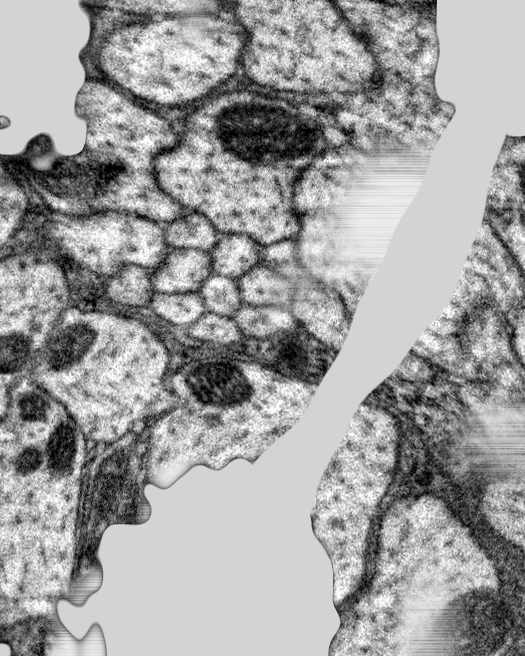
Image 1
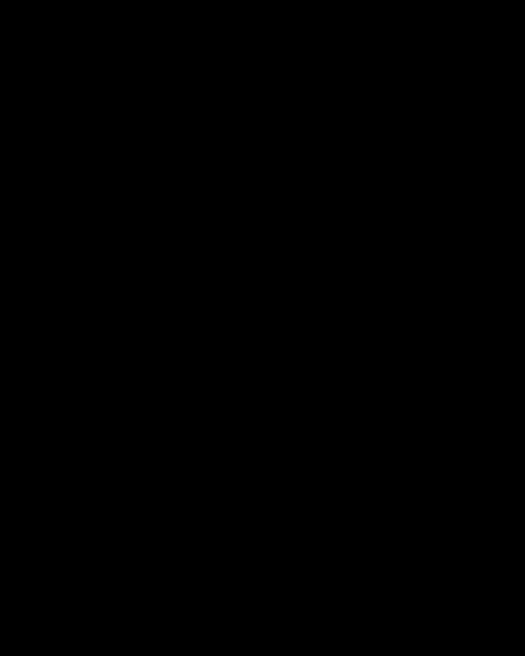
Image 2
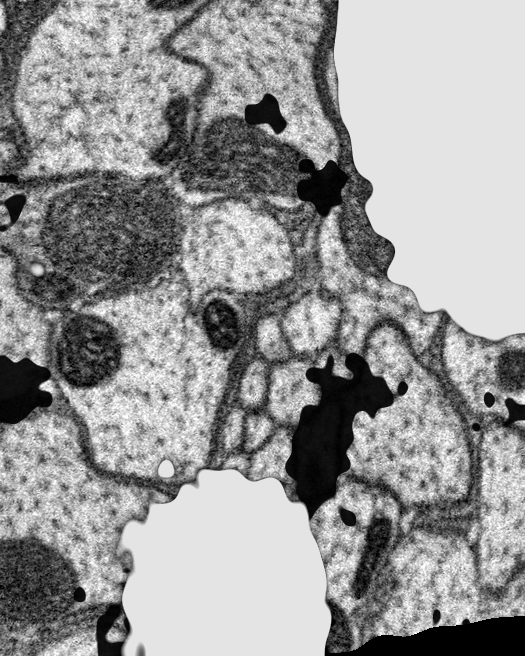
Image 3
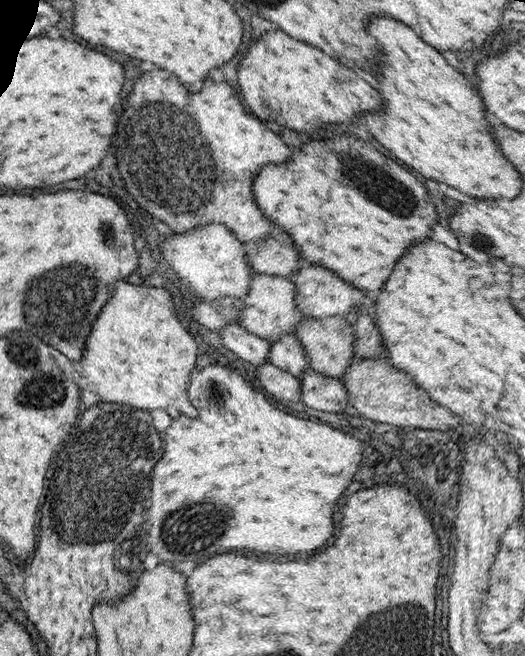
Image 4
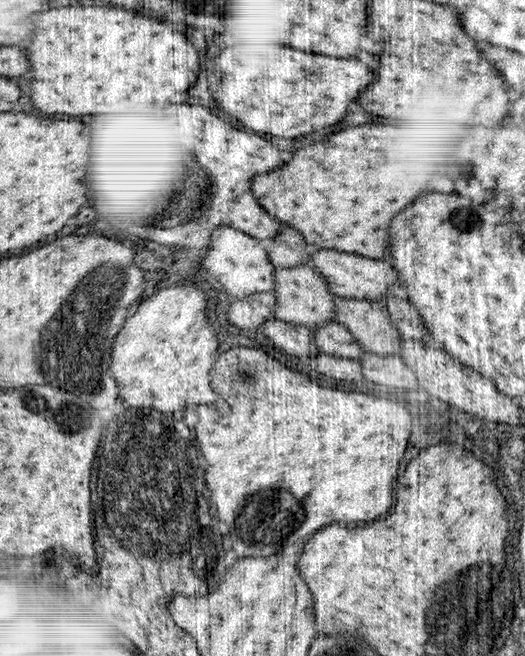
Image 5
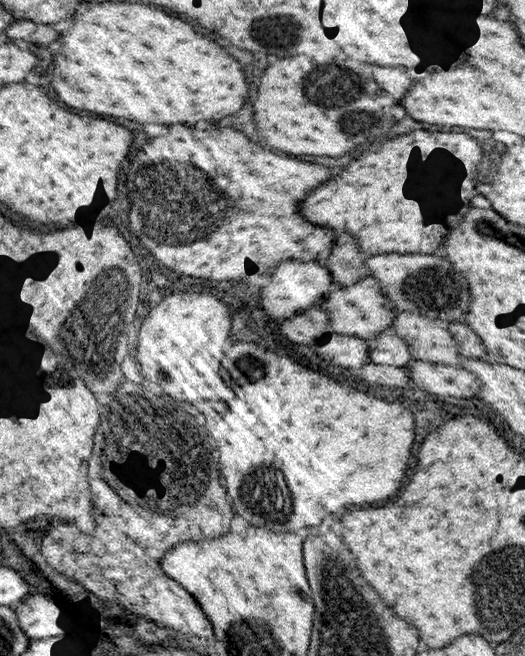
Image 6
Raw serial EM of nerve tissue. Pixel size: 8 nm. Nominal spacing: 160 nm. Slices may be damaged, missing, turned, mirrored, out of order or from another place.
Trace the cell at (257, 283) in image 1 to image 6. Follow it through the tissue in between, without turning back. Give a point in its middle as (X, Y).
(432, 341)

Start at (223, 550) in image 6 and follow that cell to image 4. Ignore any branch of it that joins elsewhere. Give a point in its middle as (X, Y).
(142, 646)

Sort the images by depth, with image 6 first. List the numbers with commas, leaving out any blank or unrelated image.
6, 3, 5, 4, 1

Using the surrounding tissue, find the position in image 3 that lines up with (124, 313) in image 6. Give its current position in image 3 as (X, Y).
(265, 195)

